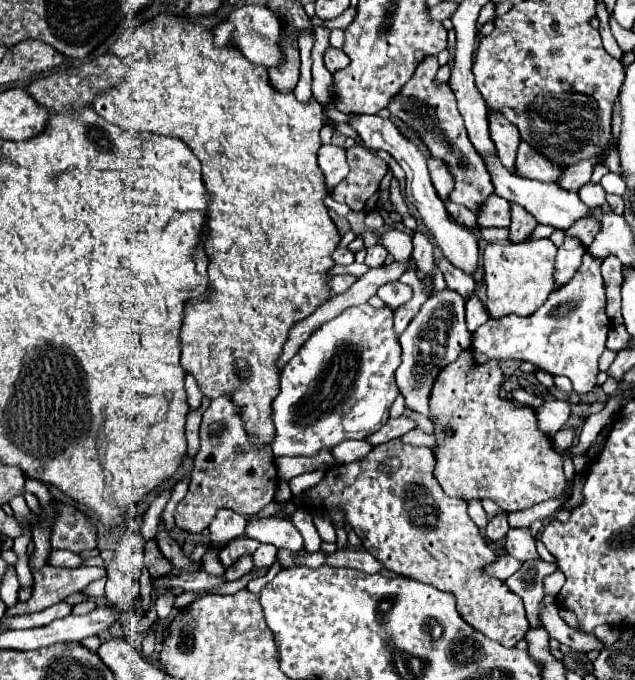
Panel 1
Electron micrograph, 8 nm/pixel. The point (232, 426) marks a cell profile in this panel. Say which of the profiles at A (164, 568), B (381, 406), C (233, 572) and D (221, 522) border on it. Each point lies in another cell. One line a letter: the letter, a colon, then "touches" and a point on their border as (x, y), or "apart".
A: apart
B: touches (272, 450)
C: apart
D: touches (227, 508)

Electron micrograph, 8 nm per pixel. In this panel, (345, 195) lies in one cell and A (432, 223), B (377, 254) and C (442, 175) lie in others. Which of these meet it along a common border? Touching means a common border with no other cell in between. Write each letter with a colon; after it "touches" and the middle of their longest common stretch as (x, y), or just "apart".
A: touches (367, 147)
B: apart
C: apart

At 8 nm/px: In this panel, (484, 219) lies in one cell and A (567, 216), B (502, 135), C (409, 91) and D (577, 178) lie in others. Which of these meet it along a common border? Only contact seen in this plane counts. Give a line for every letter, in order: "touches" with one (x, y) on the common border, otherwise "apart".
A: touches (501, 196)
B: apart
C: touches (483, 201)
D: apart

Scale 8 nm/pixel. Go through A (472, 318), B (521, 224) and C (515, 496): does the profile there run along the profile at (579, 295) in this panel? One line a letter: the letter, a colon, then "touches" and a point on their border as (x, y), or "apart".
A: touches (481, 325)
B: apart
C: touches (482, 361)

